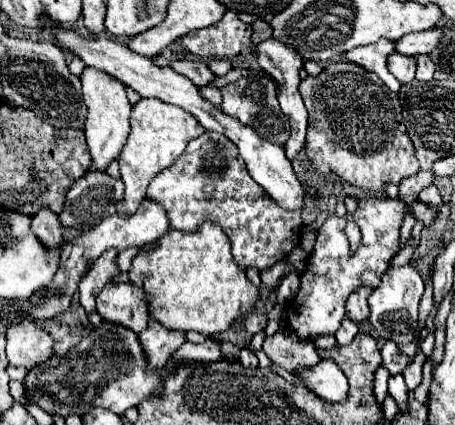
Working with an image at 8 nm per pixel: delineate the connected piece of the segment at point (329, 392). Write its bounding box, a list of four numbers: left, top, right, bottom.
[294,359,348,403]

